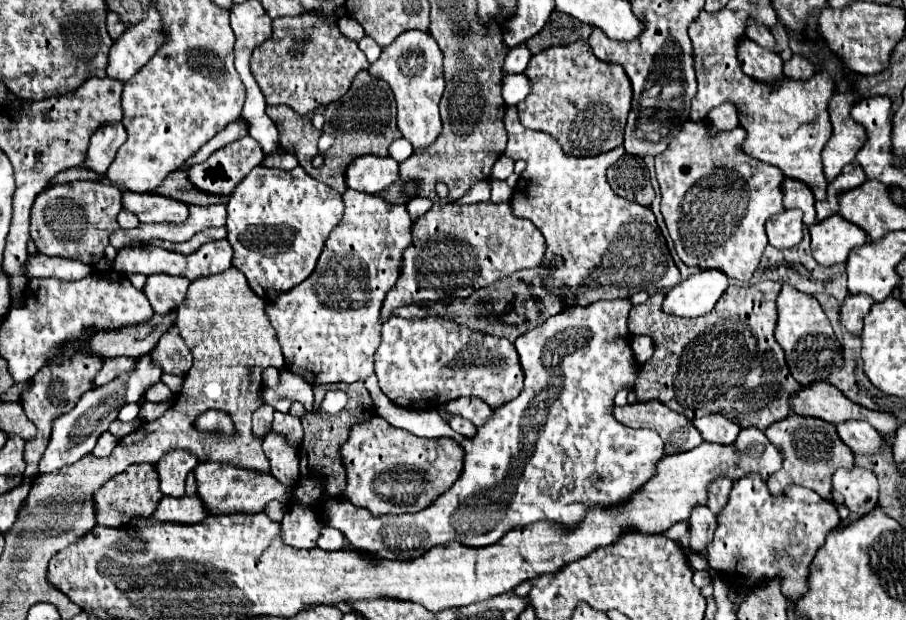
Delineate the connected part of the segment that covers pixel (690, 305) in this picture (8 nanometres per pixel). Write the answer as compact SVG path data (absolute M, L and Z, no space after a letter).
M698 271L666 293L662 311L676 317L700 317L714 309L726 287L728 277L722 271Z

